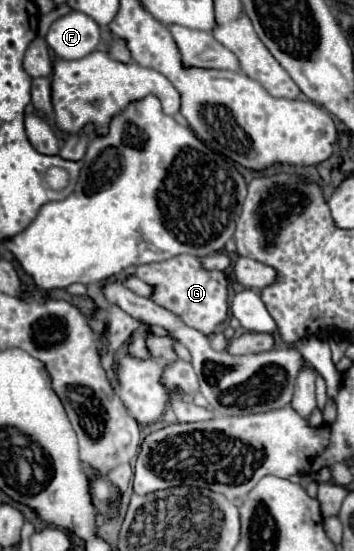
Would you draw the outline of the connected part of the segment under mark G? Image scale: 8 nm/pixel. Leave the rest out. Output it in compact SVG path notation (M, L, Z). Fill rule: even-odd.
M176 255L174 259L138 265L138 279L148 283L154 291L150 299L168 311L174 311L188 327L202 331L202 335L212 335L218 325L228 317L228 279L222 271L206 271L202 261L194 255Z

